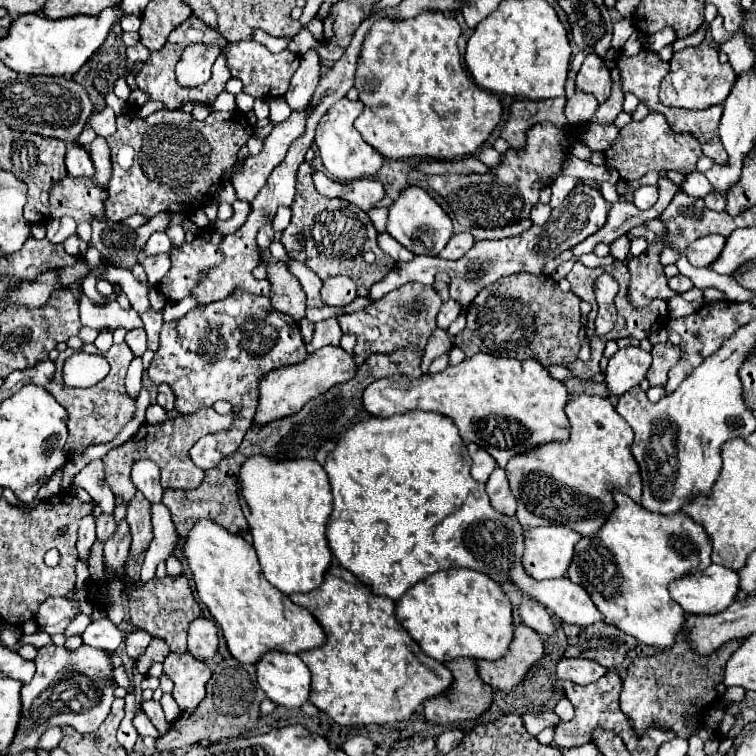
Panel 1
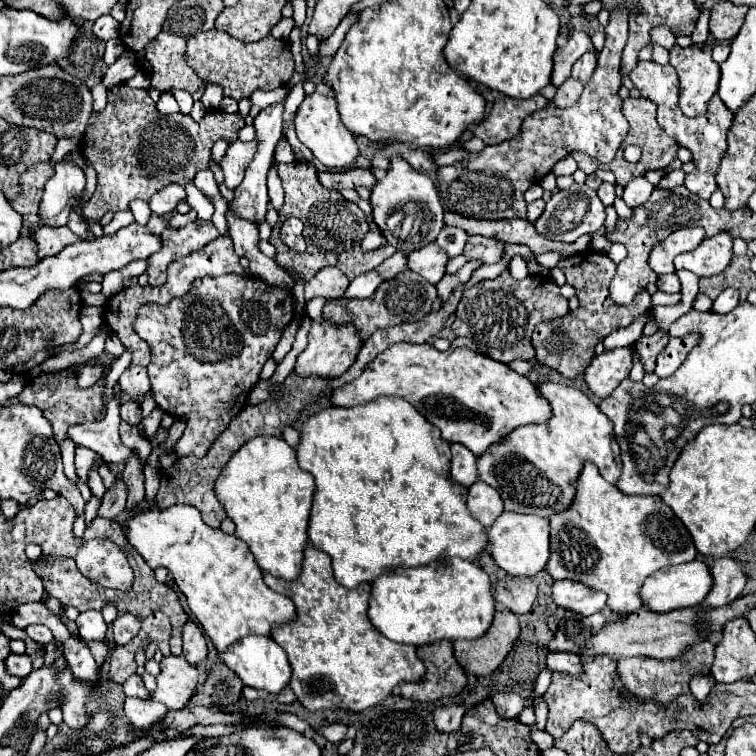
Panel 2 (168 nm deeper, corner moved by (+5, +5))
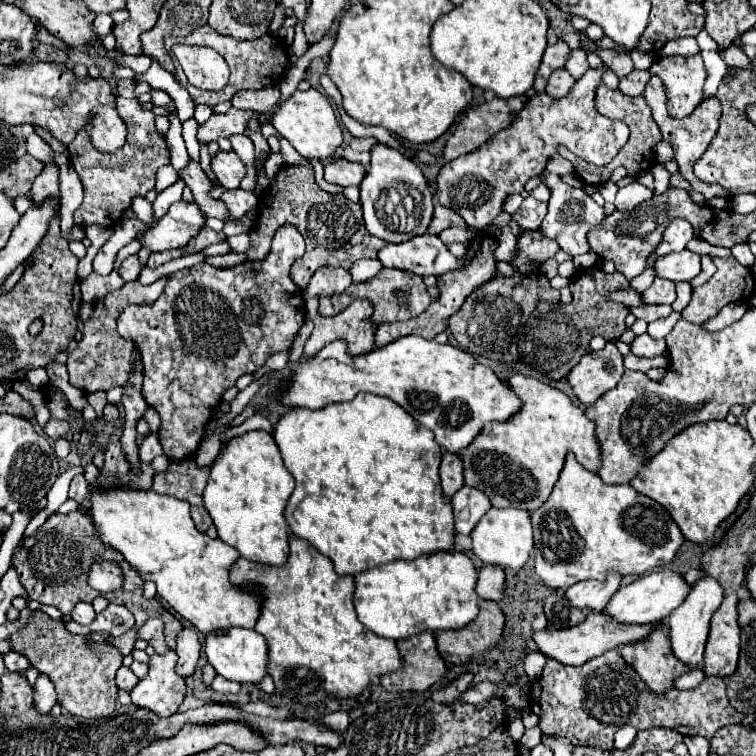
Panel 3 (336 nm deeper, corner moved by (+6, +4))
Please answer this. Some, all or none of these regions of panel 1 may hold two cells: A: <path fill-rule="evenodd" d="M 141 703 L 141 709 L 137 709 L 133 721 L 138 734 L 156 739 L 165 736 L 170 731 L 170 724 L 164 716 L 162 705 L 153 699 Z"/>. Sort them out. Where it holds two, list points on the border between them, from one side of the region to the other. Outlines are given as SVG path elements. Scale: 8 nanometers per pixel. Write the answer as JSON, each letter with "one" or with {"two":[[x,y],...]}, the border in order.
{"A":{"two":[[142,709],[151,722],[161,735]]}}

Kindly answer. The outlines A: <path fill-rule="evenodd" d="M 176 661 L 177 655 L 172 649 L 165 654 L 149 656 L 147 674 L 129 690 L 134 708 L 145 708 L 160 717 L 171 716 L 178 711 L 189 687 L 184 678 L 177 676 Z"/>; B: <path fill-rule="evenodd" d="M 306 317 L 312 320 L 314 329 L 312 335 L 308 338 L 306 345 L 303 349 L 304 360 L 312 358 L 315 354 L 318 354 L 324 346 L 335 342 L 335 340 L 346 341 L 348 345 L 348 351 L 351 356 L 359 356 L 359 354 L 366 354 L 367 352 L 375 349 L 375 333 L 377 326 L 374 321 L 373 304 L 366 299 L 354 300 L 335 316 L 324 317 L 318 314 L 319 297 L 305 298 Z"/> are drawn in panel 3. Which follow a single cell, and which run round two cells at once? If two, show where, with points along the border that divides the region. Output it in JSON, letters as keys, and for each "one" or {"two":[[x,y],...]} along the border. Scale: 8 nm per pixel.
{"A":"one","B":"one"}

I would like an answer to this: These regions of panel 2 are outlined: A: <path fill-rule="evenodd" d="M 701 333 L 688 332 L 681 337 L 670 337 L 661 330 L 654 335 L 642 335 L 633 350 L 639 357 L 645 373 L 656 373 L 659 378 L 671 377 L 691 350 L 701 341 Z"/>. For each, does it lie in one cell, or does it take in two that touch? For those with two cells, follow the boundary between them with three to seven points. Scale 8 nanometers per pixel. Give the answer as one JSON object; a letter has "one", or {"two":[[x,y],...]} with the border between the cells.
{"A":{"two":[[670,337],[656,357],[654,371]]}}

